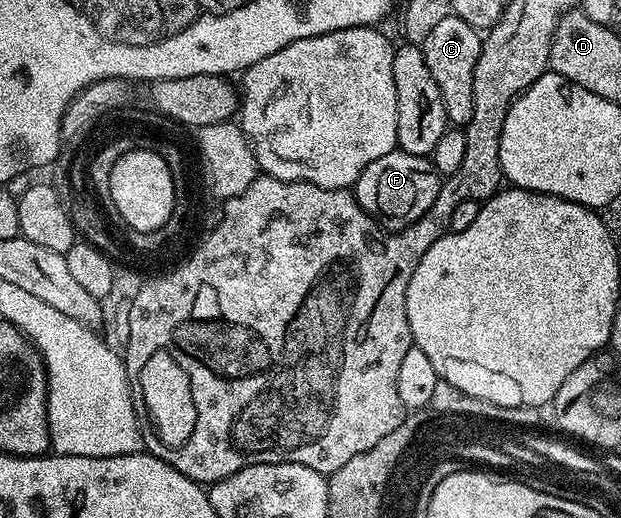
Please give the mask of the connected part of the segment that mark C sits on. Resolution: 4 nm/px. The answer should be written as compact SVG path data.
M448 16L434 25L421 45L425 64L429 64L429 73L441 91L448 123L455 128L466 128L473 116L473 68L477 68L477 56L481 56L483 47L480 31L459 17Z

